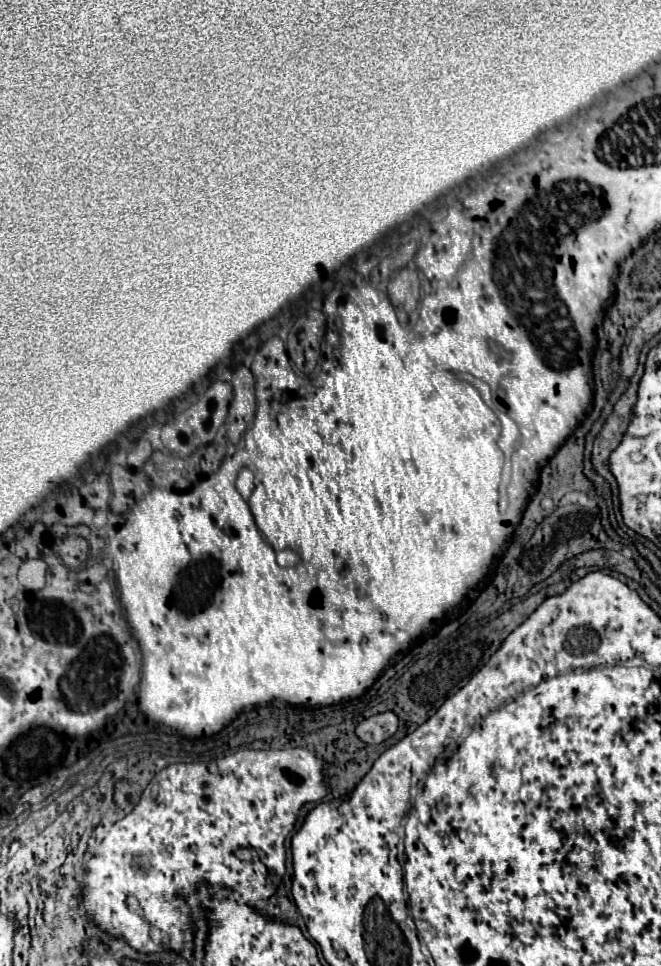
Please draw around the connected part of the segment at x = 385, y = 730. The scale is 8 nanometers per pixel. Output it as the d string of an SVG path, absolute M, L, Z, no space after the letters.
M392 712L376 714L356 726L356 736L366 744L382 744L398 730L398 718Z

